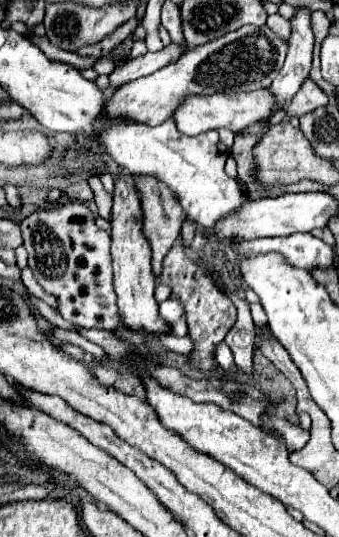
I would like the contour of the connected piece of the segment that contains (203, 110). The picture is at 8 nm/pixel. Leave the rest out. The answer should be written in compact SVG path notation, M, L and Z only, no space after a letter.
M262 88L256 92L234 92L234 94L212 94L212 96L192 96L192 100L188 100L188 104L184 104L184 108L178 108L174 112L174 120L178 124L178 130L184 132L186 136L196 136L208 130L220 130L220 128L228 128L234 134L238 134L240 130L246 130L248 126L266 120L274 108L276 108L278 100L272 94L270 88Z

